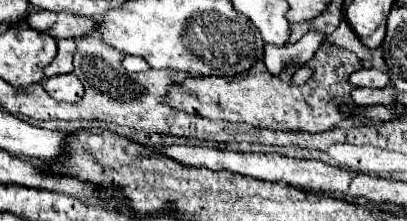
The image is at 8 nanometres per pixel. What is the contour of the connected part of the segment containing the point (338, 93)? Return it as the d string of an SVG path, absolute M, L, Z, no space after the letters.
M325 42L317 54L307 62L307 66L311 66L315 70L315 74L311 76L311 80L303 86L291 86L289 80L291 80L291 74L295 72L295 68L285 68L283 72L279 72L277 76L273 76L263 60L259 60L257 64L253 64L249 70L241 72L241 74L235 74L235 76L219 76L219 78L187 78L183 82L175 82L167 94L163 96L163 104L169 106L169 108L175 108L175 110L181 110L181 112L187 112L187 114L197 114L197 116L203 116L207 120L227 120L227 122L247 122L247 124L253 124L255 128L269 128L269 130L283 130L283 132L297 132L297 130L303 130L303 132L325 132L325 130L331 130L337 122L345 120L347 114L343 114L339 110L341 104L353 104L351 100L351 90L355 88L353 84L349 84L349 74L359 70L361 68L361 60L337 46L337 44L331 44L331 42Z

